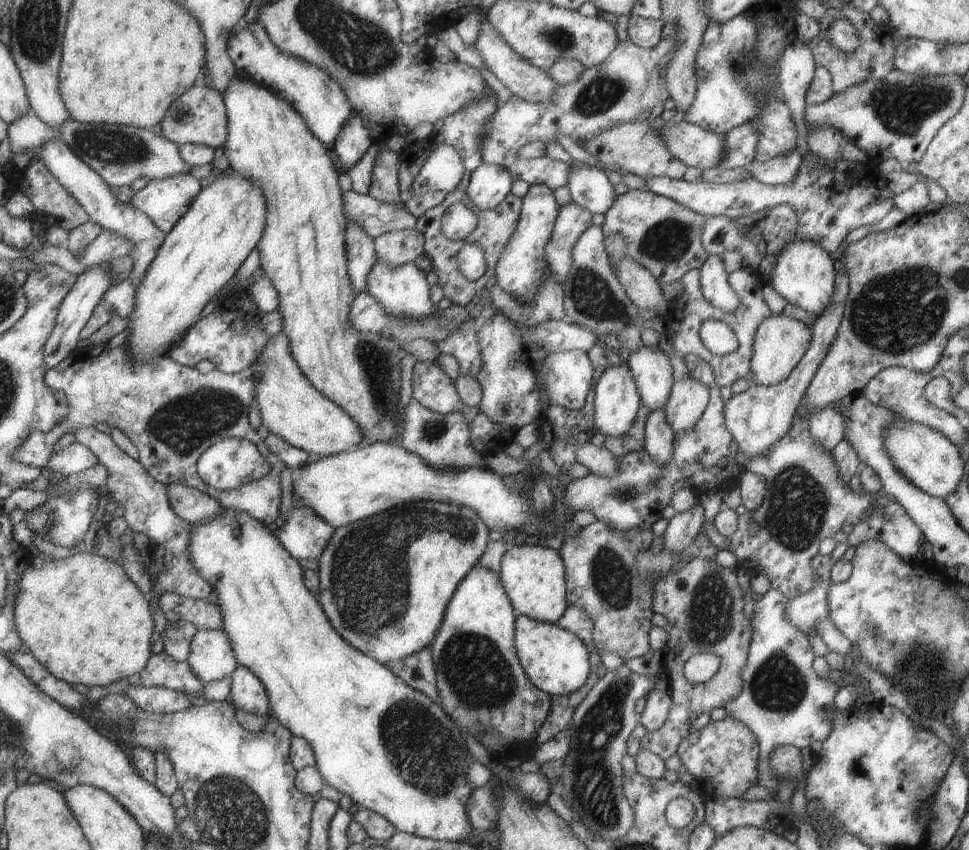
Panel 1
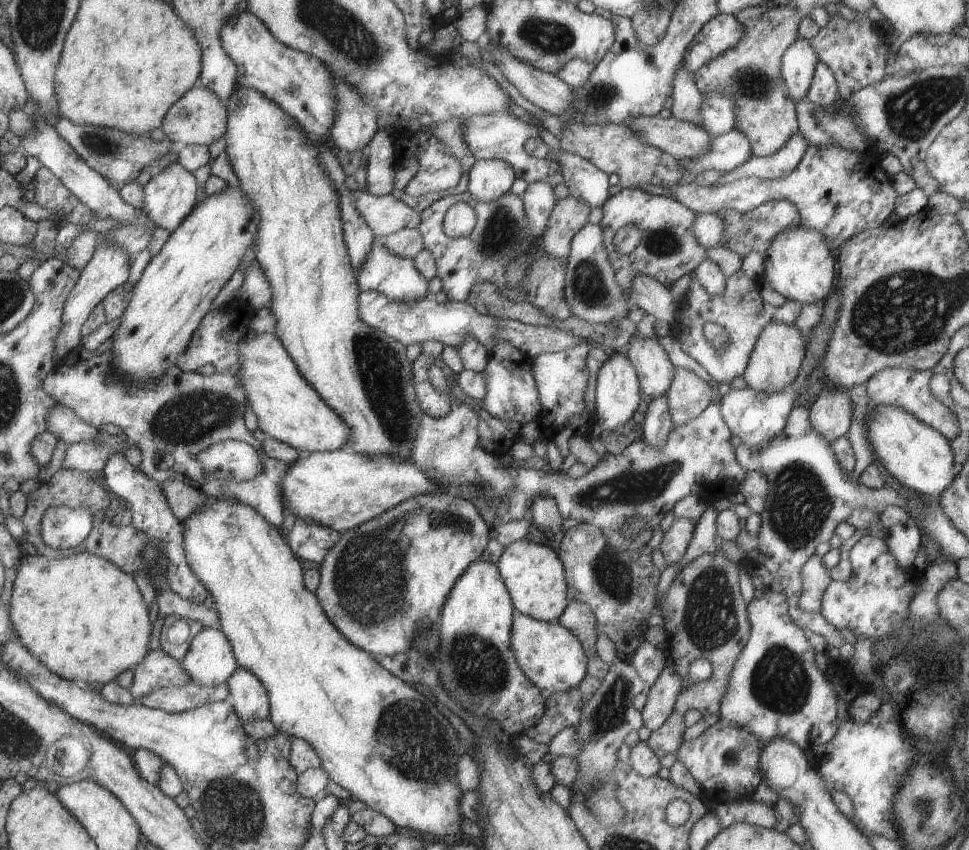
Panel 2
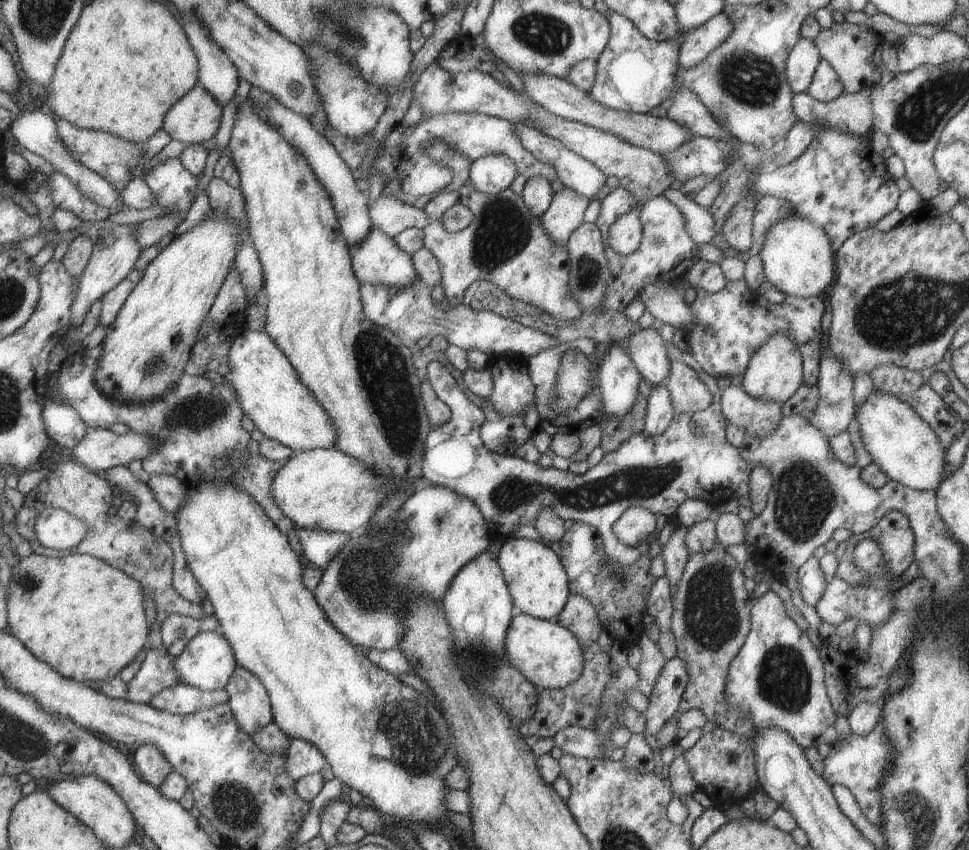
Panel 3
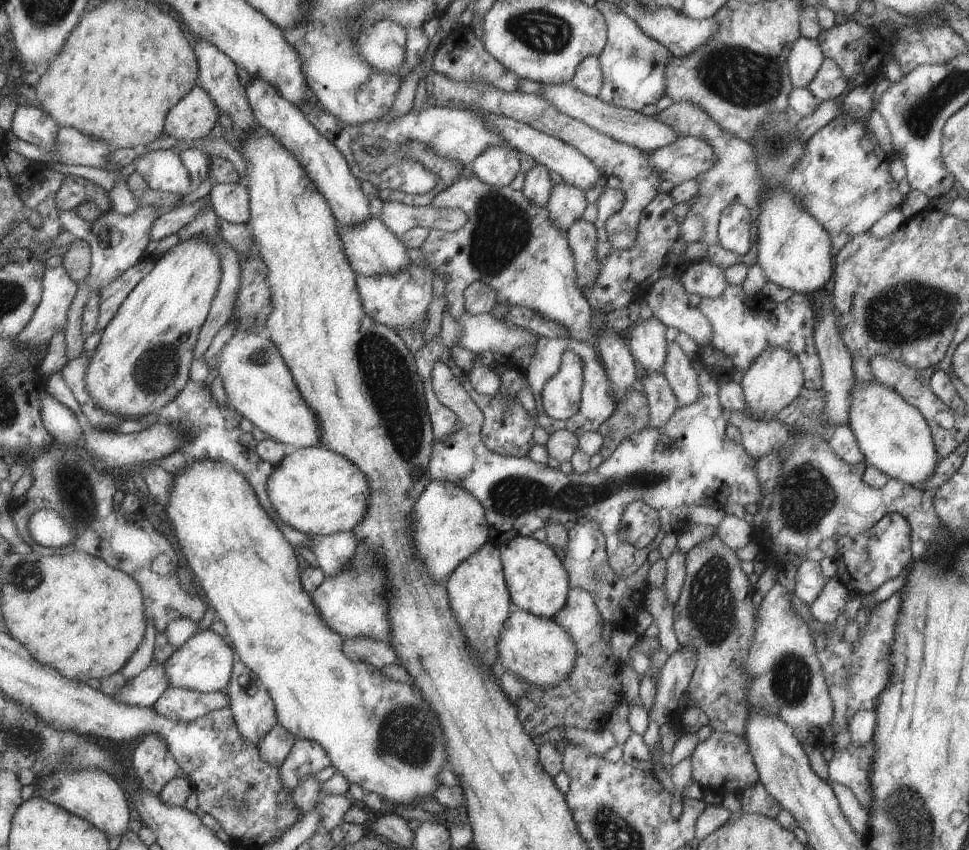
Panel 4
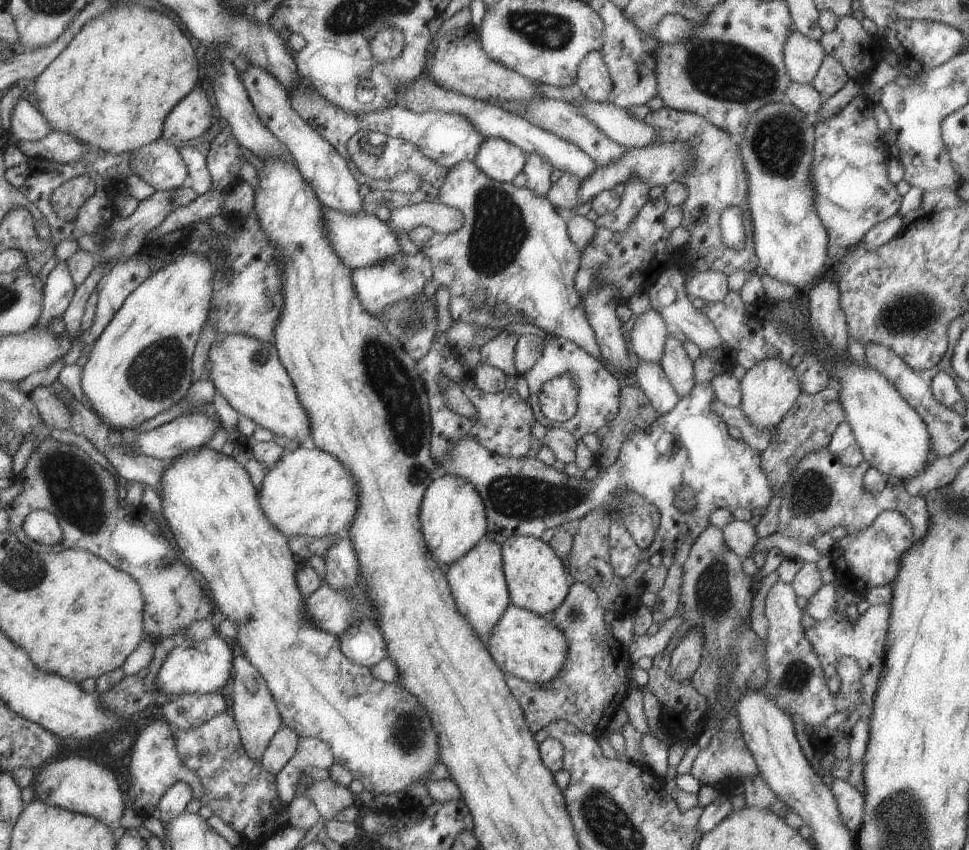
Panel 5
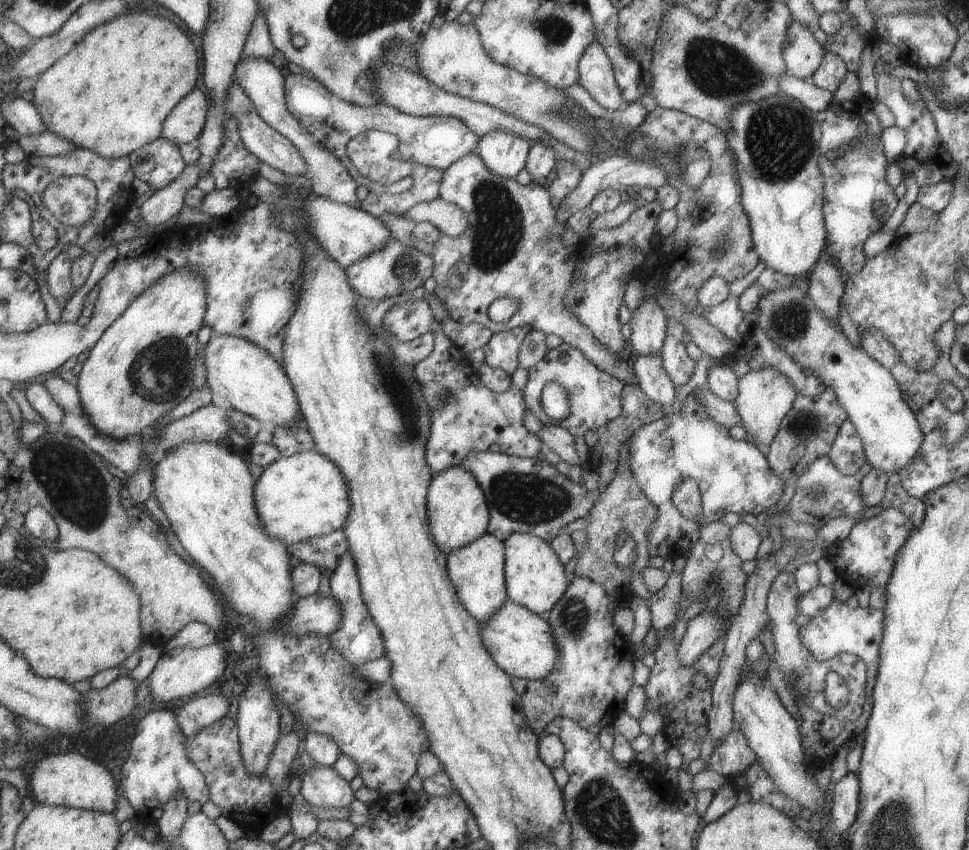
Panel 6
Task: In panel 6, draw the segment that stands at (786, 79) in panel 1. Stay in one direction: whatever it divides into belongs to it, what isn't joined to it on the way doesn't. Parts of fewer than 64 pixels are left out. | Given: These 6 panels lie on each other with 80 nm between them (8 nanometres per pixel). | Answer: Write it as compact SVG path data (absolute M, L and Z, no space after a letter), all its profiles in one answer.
M792 18L782 44L787 72L797 79L811 75L819 66L824 52L807 26Z

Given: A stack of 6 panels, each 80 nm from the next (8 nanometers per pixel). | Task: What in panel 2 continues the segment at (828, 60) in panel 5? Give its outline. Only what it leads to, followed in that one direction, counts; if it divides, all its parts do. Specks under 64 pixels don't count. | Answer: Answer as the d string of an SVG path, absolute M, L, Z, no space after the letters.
M817 61L811 84L806 92L806 98L813 104L829 106L840 99L833 73L826 64Z

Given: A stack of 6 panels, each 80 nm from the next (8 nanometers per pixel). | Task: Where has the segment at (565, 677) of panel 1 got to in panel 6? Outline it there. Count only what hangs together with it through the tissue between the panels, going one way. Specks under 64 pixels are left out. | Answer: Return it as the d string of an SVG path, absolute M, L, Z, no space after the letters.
M506 598L490 619L478 624L478 629L485 650L510 677L539 680L555 666L558 650L549 623L512 600Z

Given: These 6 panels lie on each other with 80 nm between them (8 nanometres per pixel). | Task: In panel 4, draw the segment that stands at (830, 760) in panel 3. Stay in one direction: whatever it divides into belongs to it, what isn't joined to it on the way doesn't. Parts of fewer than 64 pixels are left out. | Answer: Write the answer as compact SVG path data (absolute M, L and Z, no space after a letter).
M872 741L863 746L850 742L844 750L835 751L831 761L827 763L828 782L835 781L849 787L867 812L872 803L868 774L874 752Z

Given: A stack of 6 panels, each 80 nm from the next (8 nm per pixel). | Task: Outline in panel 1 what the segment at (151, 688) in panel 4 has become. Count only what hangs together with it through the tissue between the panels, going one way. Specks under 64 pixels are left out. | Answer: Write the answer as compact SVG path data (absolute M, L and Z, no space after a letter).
M164 650L157 654L150 654L135 679L142 687L161 686L184 692L190 696L195 706L205 702L200 697L202 680L191 672L186 662L176 662Z

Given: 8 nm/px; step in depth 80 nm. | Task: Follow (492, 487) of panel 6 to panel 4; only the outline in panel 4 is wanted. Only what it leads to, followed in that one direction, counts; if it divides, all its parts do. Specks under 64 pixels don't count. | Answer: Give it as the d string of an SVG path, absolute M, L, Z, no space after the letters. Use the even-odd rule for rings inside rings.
M436 362L432 368L431 389L435 399L457 415L460 428L445 437L442 441L433 443L431 447L428 474L431 480L449 481L458 484L481 504L486 516L486 523L491 536L488 541L499 546L507 539L516 536L529 537L531 532L544 526L544 522L565 524L579 519L591 519L598 524L606 540L606 555L611 570L620 577L633 574L647 558L651 550L657 549L661 538L668 532L676 535L684 531L689 524L686 520L685 506L705 505L723 507L725 504L759 504L763 498L763 491L756 475L756 460L746 454L741 443L727 438L725 427L727 424L726 411L721 408L718 399L718 375L702 369L694 368L698 374L697 386L699 396L696 401L685 407L677 407L673 414L658 427L647 426L640 431L626 436L617 448L593 471L585 473L562 473L559 469L552 469L541 463L533 462L525 457L504 457L491 452L480 437L483 426L483 415L479 407L469 398L467 391L459 384L451 369L443 362ZM657 441L663 442L663 448L657 450ZM636 500L642 500L649 507L658 512L660 525L655 538L643 548L636 549L632 544L623 542L619 534L620 518L623 509Z

